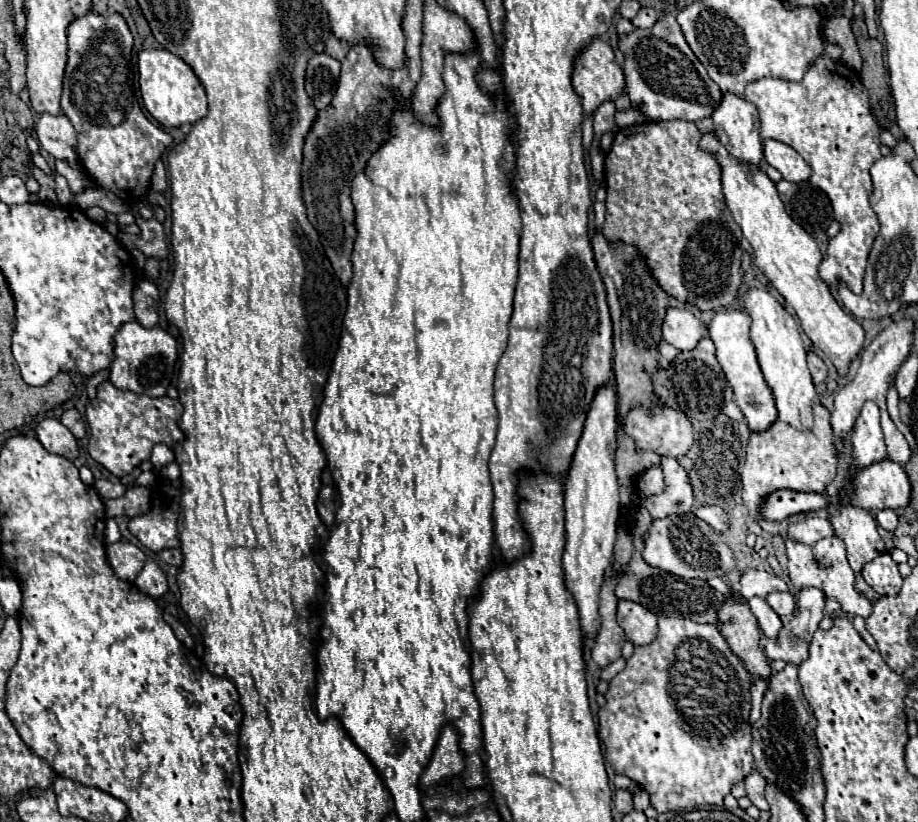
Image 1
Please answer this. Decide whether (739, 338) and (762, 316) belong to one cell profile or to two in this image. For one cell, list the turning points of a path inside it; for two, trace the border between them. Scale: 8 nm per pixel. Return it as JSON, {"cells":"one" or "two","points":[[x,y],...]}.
{"cells":"two","points":[[743,308],[751,316],[751,341],[755,346],[758,362],[765,376],[766,384],[772,389],[777,409]]}

